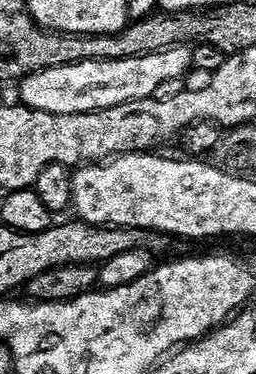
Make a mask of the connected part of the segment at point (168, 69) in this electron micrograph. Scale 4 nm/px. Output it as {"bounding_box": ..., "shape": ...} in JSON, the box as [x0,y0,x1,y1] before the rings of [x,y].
{"bounding_box":[19,46,193,114],"shape":[[[185,46],[138,58],[126,58],[114,62],[78,62],[70,66],[58,66],[54,70],[42,70],[19,81],[20,96],[24,99],[21,101],[23,107],[33,108],[46,114],[86,114],[122,106],[135,100],[151,100],[159,93],[156,92],[159,88],[164,88],[167,84],[174,83],[175,80],[180,82],[185,79],[193,67],[192,54],[193,49]]]}

